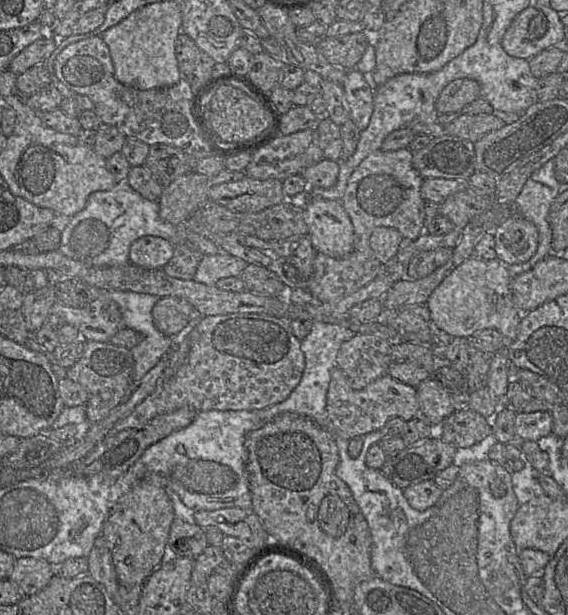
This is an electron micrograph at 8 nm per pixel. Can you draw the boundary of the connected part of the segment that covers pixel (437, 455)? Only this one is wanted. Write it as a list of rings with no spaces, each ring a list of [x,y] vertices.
[[[432,437],[419,444],[407,445],[395,456],[387,456],[379,469],[382,474],[400,489],[433,480],[453,463],[457,448]]]

